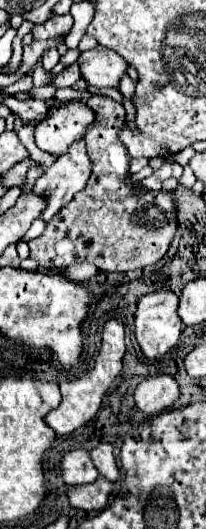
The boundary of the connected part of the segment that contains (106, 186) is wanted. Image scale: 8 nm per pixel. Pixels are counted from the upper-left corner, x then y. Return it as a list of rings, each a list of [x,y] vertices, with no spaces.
[[[92,95],[86,105],[94,109],[94,129],[86,131],[86,145],[90,159],[94,163],[92,175],[84,187],[66,207],[56,213],[44,233],[32,241],[30,257],[38,261],[42,271],[62,269],[72,263],[92,263],[100,271],[118,271],[126,273],[132,269],[142,269],[148,265],[158,263],[176,233],[176,207],[174,195],[160,191],[160,193],[140,193],[130,195],[132,187],[126,183],[130,155],[126,147],[118,139],[118,131],[124,125],[126,111],[122,103],[114,101],[106,95]]]

